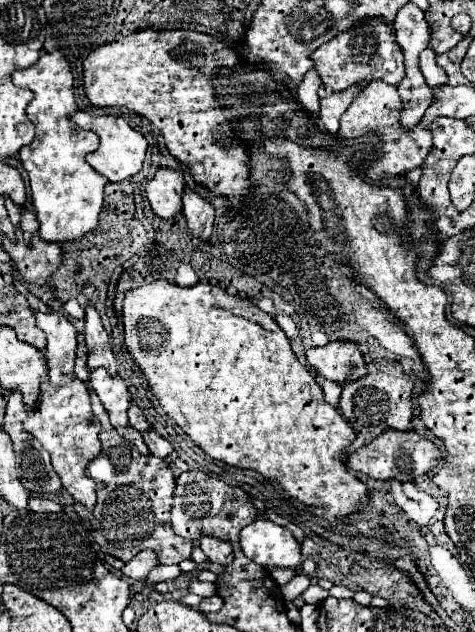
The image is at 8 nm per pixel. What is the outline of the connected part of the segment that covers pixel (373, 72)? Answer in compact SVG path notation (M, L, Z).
M360 20L348 32L342 32L310 56L316 64L320 80L332 90L348 90L350 86L366 86L372 80L384 80L398 86L404 78L404 56L394 34L382 20Z

